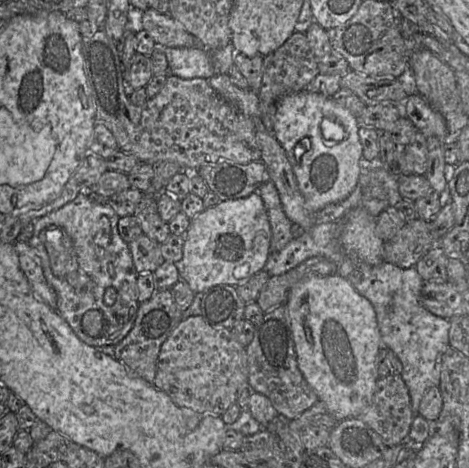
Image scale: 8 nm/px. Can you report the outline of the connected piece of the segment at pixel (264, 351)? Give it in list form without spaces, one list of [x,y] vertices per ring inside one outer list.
[[[286,305],[264,313],[262,321],[254,326],[253,340],[245,348],[248,387],[252,392],[268,398],[281,418],[288,422],[293,421],[314,406],[319,399],[298,368]]]

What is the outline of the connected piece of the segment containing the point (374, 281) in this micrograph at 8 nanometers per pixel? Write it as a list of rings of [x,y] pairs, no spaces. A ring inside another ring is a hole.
[[[385,261],[376,265],[358,262],[356,263],[356,270],[346,279],[349,280],[359,294],[368,299],[372,304],[382,343],[384,347],[391,349],[401,362],[401,377],[409,392],[412,412],[416,416],[425,393],[429,388],[438,387],[440,384],[442,356],[449,347],[448,330],[450,328],[450,321],[432,314],[422,305],[421,288],[424,282],[415,267],[401,268]]]

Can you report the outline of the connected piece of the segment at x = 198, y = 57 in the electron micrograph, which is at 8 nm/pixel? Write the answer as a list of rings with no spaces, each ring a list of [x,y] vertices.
[[[202,46],[163,48],[169,75],[182,79],[209,79],[215,75],[210,55]]]

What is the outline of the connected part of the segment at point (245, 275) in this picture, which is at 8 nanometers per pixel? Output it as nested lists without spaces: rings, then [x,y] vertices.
[[[258,192],[245,198],[220,201],[191,219],[184,235],[183,257],[179,263],[175,263],[178,264],[181,280],[184,280],[194,293],[203,293],[218,285],[243,285],[253,275],[265,269],[270,254],[271,237],[269,217]]]

